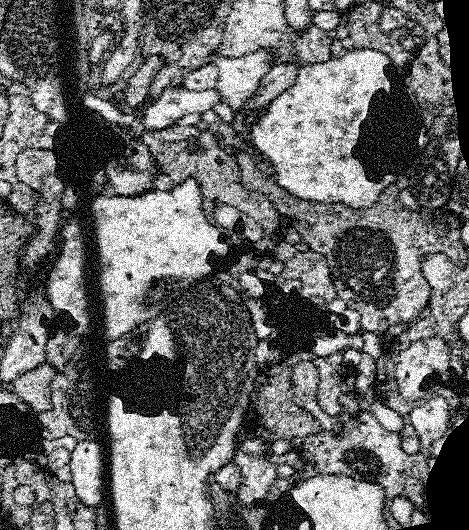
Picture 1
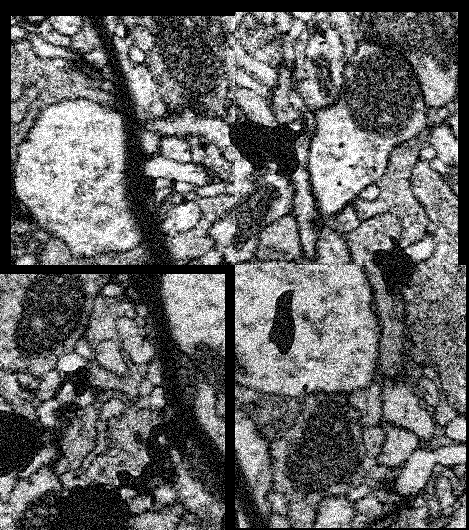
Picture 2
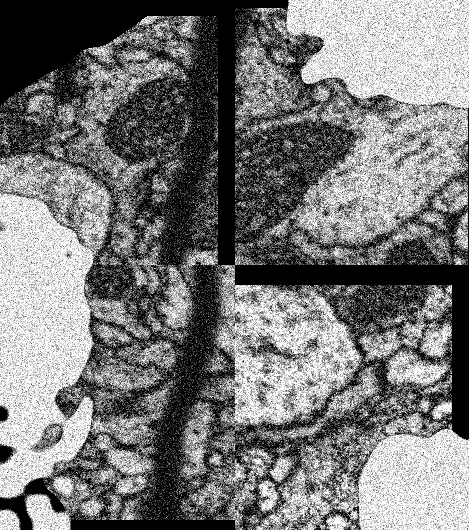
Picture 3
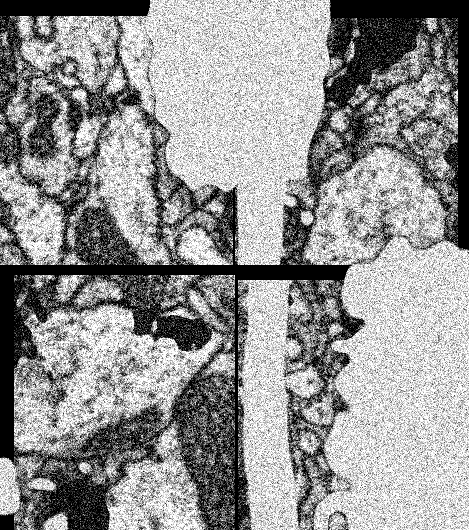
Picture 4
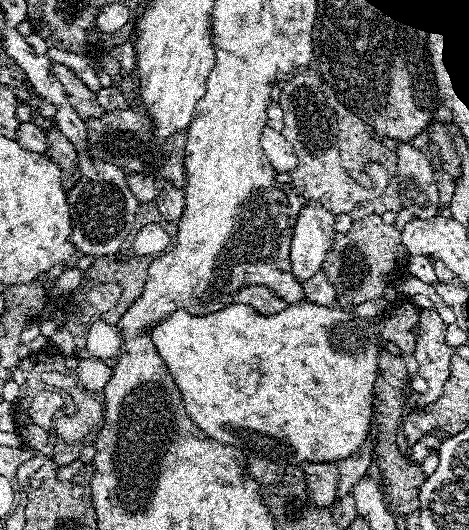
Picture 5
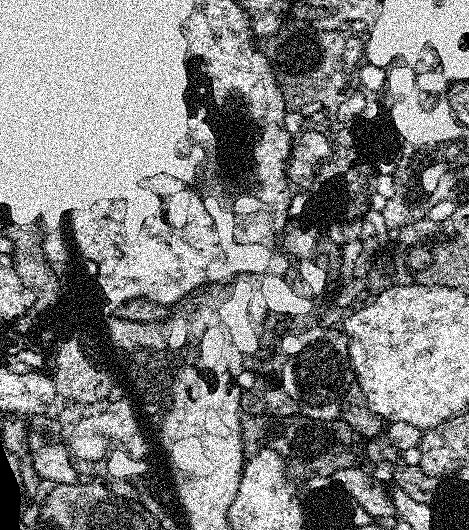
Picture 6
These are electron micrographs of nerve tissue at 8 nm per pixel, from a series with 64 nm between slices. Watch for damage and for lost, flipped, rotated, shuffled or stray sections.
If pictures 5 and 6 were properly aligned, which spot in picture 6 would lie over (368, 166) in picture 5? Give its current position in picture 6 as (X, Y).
(96, 450)

